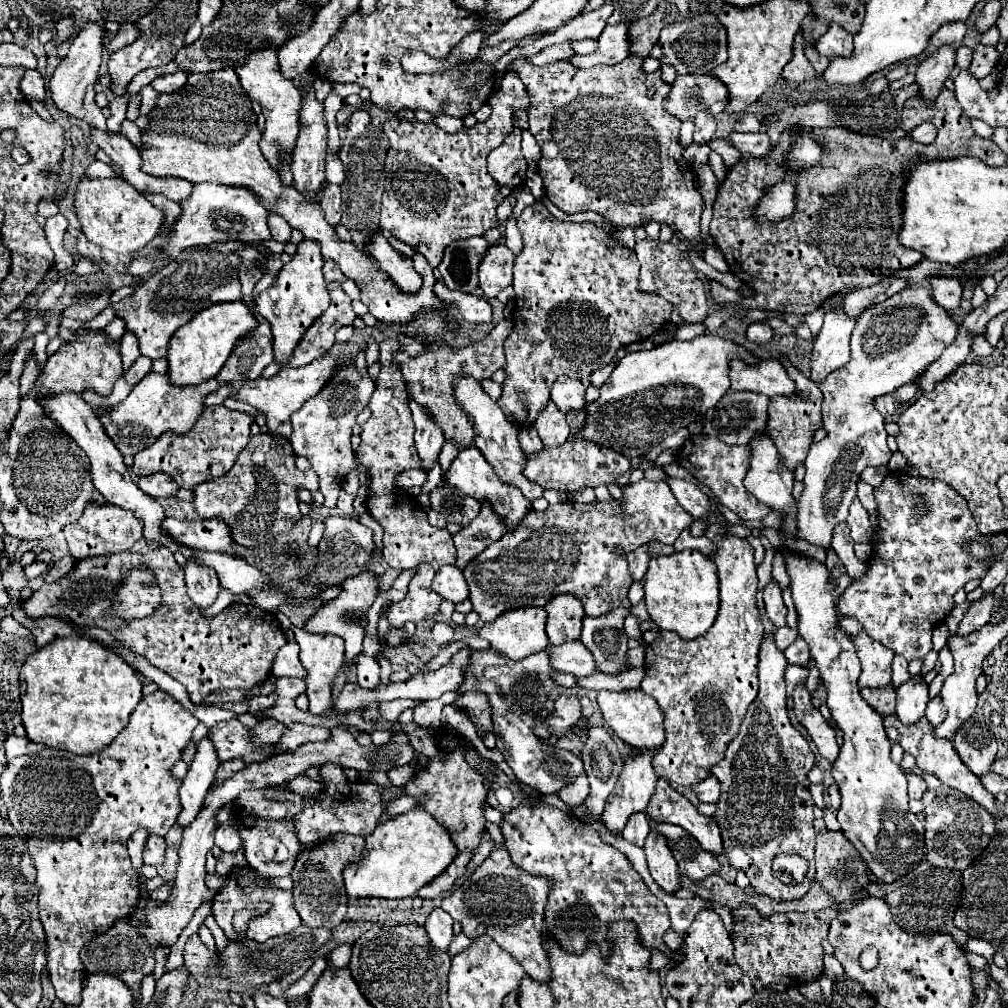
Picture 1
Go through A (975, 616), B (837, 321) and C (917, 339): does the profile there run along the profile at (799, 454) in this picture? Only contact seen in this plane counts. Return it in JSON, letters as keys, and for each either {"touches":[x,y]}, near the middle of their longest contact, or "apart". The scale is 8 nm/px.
{"A":"apart","B":{"touches":[813,381]},"C":{"touches":[822,404]}}

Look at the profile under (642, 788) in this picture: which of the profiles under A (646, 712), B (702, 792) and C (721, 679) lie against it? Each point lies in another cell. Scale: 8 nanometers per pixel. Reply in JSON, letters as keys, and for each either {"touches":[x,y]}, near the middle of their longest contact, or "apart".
{"A":{"touches":[643,749]},"B":"apart","C":{"touches":[652,764]}}

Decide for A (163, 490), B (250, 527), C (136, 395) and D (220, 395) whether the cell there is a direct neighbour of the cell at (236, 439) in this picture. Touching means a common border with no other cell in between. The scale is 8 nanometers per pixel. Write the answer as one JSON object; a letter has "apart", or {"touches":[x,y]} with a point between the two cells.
{"A":{"touches":[163,473]},"B":{"touches":[228,471]},"C":{"touches":[173,432]},"D":{"touches":[213,404]}}

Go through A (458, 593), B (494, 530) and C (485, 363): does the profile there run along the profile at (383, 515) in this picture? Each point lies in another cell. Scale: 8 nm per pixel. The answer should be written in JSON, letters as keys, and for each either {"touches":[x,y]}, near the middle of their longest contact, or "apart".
{"A":{"touches":[444,565]},"B":{"touches":[454,548]},"C":{"touches":[401,372]}}

